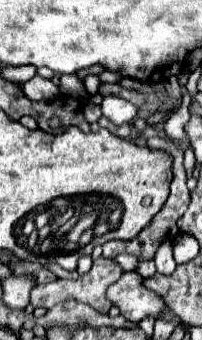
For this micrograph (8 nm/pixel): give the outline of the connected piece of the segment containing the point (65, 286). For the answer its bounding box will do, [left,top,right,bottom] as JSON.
[30,258,122,314]

